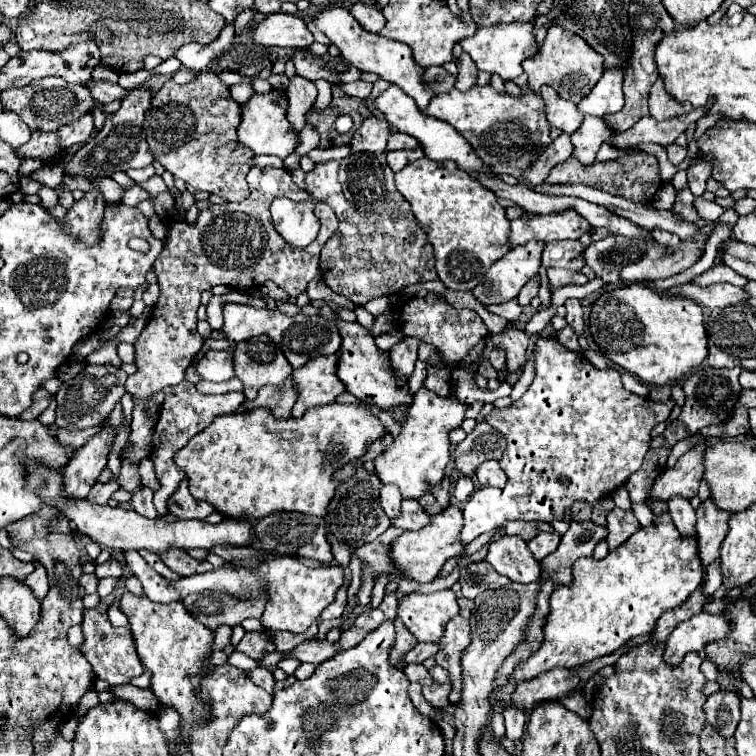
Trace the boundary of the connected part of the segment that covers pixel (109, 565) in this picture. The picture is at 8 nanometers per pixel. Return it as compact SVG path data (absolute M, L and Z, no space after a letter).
M109 558L105 564L99 564L95 574L99 578L107 578L107 576L113 576L113 578L123 578L125 574L125 564L119 562L117 558Z

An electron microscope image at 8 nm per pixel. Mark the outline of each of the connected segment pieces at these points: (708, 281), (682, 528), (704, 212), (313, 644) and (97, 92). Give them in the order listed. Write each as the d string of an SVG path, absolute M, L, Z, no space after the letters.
M717 264L711 270L695 276L691 280L691 284L697 284L697 286L711 286L715 282L731 282L733 286L741 286L741 288L747 284L747 280L743 276L739 276L735 270L727 268L725 264Z
M669 500L669 514L683 538L695 536L695 510L687 500Z
M695 198L695 208L699 210L699 214L705 220L717 220L719 218L719 212L721 212L721 208L715 206L715 202L707 202L703 198Z
M303 640L299 646L289 650L289 658L313 664L321 664L335 654L337 654L337 644L329 644L327 640Z
M89 82L87 84L91 88L91 94L93 94L93 100L95 104L109 104L113 100L121 100L127 96L129 90L121 88L119 84L111 84L111 82Z

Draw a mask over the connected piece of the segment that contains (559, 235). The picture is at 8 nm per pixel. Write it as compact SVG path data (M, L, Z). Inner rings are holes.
M565 210L559 214L527 214L521 220L511 222L511 232L507 244L511 248L521 246L529 240L551 242L551 240L577 240L585 232L591 232L589 222L575 210Z

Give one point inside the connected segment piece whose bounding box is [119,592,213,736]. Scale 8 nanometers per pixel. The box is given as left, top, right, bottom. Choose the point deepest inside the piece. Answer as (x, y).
(170, 642)

